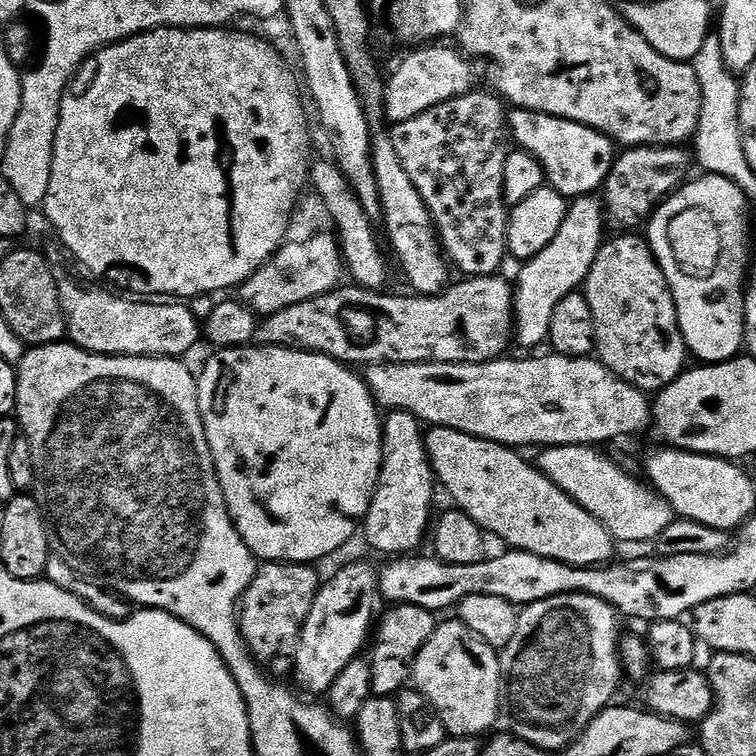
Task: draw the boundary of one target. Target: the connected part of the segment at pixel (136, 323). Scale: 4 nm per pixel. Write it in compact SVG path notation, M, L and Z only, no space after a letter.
M68 268L55 269L56 285L60 295L60 305L64 311L66 336L77 348L85 352L96 352L100 356L171 356L187 357L187 352L200 340L200 324L196 316L184 302L133 302L123 295L115 296L115 291L104 286L83 288L80 280Z

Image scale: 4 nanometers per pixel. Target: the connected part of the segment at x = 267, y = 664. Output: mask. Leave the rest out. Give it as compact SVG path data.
M268 562L257 571L238 605L240 633L248 643L252 659L269 677L284 678L293 671L296 651L306 618L316 601L322 576L315 567L306 564L282 564Z

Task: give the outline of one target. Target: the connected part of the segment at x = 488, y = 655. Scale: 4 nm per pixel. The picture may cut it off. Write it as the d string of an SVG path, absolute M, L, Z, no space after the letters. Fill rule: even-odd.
M459 619L437 623L434 634L430 634L426 646L422 646L418 654L416 665L412 667L412 680L415 691L428 699L449 737L480 738L483 732L493 731L492 723L495 725L500 715L500 658L497 649L480 640Z

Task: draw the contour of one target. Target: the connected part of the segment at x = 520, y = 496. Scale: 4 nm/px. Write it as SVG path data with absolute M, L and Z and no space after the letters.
M429 427L424 437L424 448L432 464L432 475L452 495L457 509L466 513L478 526L493 532L509 549L538 554L547 560L569 564L571 568L604 566L612 556L614 538L608 529L595 520L586 509L571 500L559 486L553 484L539 467L527 464L519 451L509 445L496 444L453 428Z

